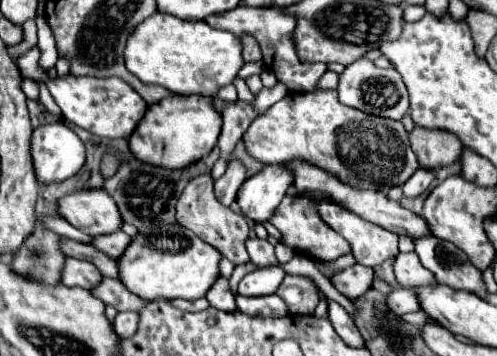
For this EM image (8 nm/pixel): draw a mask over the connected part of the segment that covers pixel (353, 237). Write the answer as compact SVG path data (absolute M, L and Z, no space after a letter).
M323 199L319 203L319 215L331 229L335 229L351 243L357 263L375 267L385 259L399 255L399 237L395 233L385 231L383 227L375 227L373 223L359 219L359 215L351 215L351 211L343 211L343 207L331 203L331 199Z

